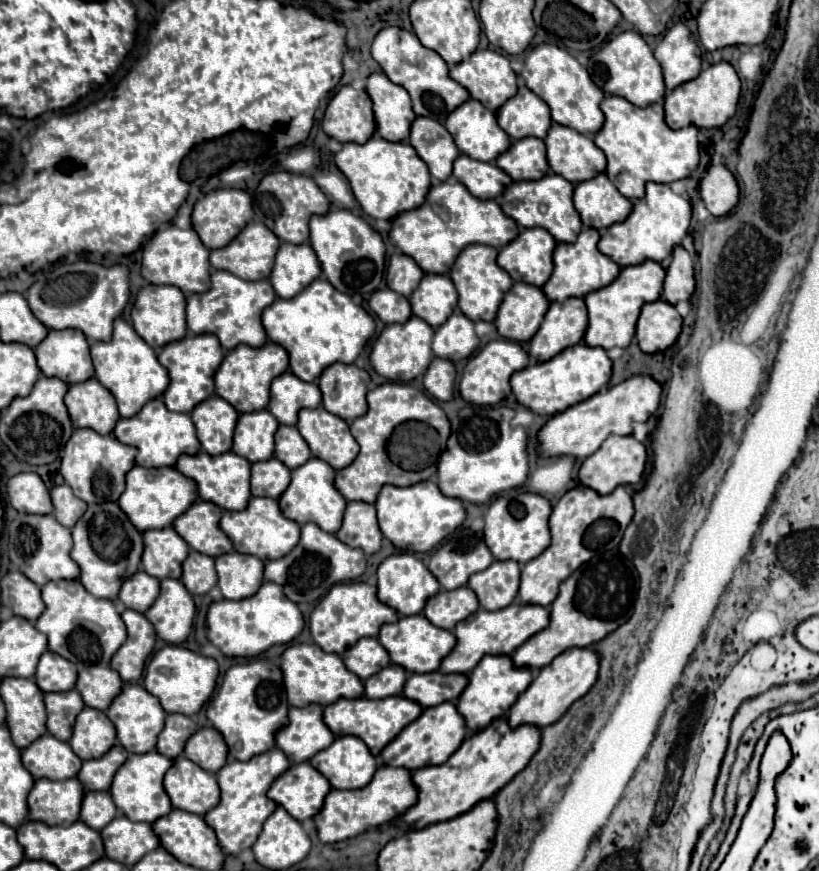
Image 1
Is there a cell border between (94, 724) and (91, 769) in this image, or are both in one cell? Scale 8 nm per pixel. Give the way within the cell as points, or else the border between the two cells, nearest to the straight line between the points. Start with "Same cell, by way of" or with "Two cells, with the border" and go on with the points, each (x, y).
Two cells, with the border (83, 761), (102, 758), (102, 756), (105, 756), (112, 749), (112, 746), (115, 746), (115, 743), (117, 743)

